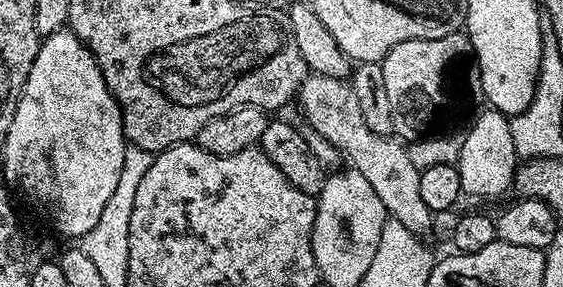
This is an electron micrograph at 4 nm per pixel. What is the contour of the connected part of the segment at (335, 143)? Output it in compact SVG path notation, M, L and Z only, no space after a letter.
M307 74L296 96L296 103L302 106L306 119L310 122L311 132L324 138L334 147L337 154L346 158L351 168L376 189L376 197L384 205L387 216L400 221L406 229L417 237L424 236L426 230L434 226L434 216L420 197L420 169L412 165L406 147L397 138L372 133L360 113L360 101L356 101L353 86L347 80Z

